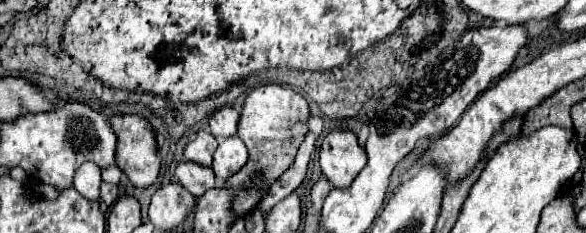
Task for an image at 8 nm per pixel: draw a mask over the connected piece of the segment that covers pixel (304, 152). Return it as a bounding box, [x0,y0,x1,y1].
[260,131,318,211]

